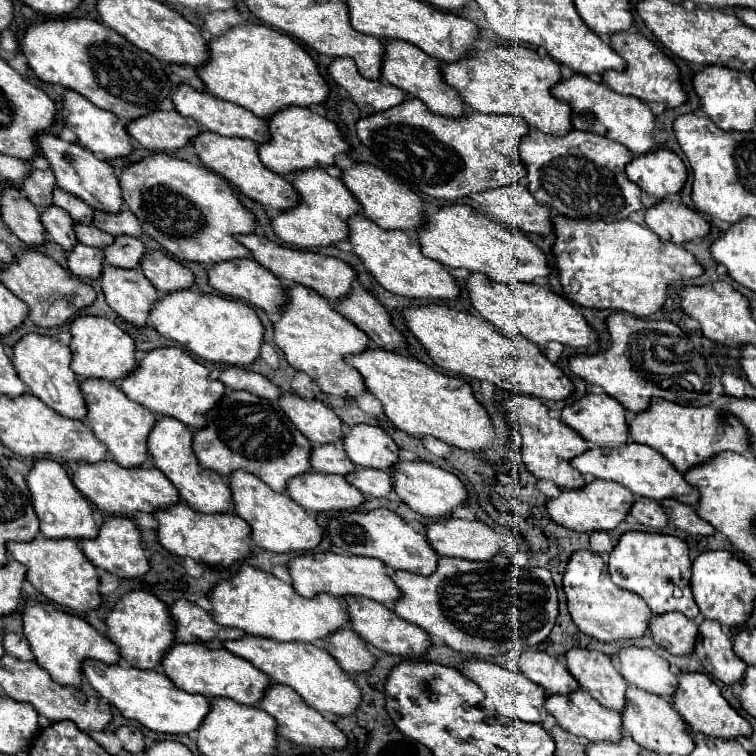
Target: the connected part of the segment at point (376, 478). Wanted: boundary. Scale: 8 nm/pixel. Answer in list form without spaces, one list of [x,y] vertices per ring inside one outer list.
[[[355,469],[353,473],[345,475],[345,479],[357,487],[359,491],[363,491],[369,497],[387,497],[393,491],[393,483],[391,483],[391,475],[387,475],[385,471],[379,469]]]

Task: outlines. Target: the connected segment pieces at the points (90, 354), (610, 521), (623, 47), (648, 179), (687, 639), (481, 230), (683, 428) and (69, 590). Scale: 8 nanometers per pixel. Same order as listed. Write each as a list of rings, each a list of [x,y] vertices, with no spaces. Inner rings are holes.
[[[77,317],[71,323],[71,369],[79,379],[105,379],[105,381],[119,381],[137,369],[135,359],[135,343],[133,339],[119,329],[111,319],[101,317]]]
[[[597,479],[597,481],[585,485],[583,489],[577,489],[577,491],[565,491],[563,489],[557,499],[551,499],[547,503],[547,511],[549,511],[549,515],[555,523],[559,523],[567,529],[579,531],[579,533],[611,531],[621,521],[625,521],[625,517],[629,515],[633,503],[635,503],[635,495],[629,489],[625,489],[619,483]]]
[[[639,31],[633,33],[615,33],[611,35],[611,47],[617,55],[627,61],[625,71],[605,73],[603,83],[621,95],[633,95],[645,103],[661,103],[665,109],[675,109],[687,103],[687,93],[681,83],[679,67],[669,55],[665,55],[653,41],[643,37]]]
[[[655,149],[647,155],[635,157],[627,165],[627,177],[655,199],[667,199],[681,193],[687,181],[685,163],[669,149]]]
[[[665,613],[651,619],[649,633],[655,645],[661,645],[671,655],[689,655],[695,649],[699,627],[683,613]]]
[[[451,205],[451,207],[441,207],[439,213],[435,215],[427,215],[425,219],[425,227],[419,231],[419,243],[421,243],[421,251],[439,261],[445,267],[465,267],[471,273],[483,273],[487,275],[491,281],[495,283],[533,283],[539,277],[547,277],[551,273],[549,261],[545,257],[545,253],[531,243],[523,233],[507,229],[491,219],[487,219],[483,213],[477,213],[475,209],[467,207],[467,205]]]
[[[653,399],[651,407],[645,413],[639,413],[635,415],[635,419],[629,421],[629,429],[631,429],[631,439],[635,443],[653,447],[663,457],[667,457],[681,473],[711,461],[715,455],[723,451],[735,451],[741,455],[751,451],[749,433],[743,429],[743,423],[733,413],[725,411],[723,415],[721,411],[715,411],[711,405],[681,407],[665,399]]]
[[[37,537],[31,543],[7,543],[7,551],[9,557],[27,567],[27,581],[55,605],[73,613],[85,613],[101,605],[97,567],[83,555],[77,541]]]

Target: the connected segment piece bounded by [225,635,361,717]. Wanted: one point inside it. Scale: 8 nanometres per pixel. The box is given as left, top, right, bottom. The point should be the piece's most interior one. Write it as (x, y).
(309, 669)

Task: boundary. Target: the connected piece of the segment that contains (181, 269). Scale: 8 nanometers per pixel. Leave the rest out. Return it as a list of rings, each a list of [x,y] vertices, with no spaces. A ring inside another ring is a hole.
[[[147,251],[141,263],[141,271],[163,295],[173,293],[175,289],[191,289],[195,281],[193,273],[185,265],[161,251]]]

